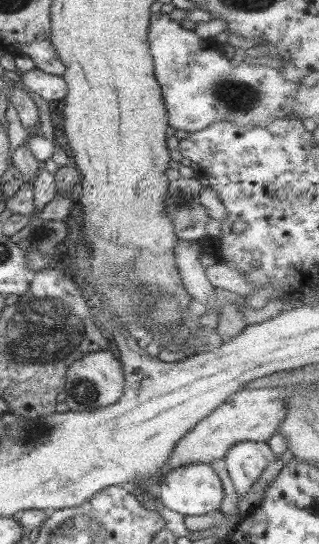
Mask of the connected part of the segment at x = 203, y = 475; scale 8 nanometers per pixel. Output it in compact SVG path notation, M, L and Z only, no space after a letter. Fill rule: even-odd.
M192 463L172 469L163 477L159 488L158 495L164 508L180 513L184 517L207 514L216 516L224 497L224 488L218 474L214 472L210 464L206 463Z

